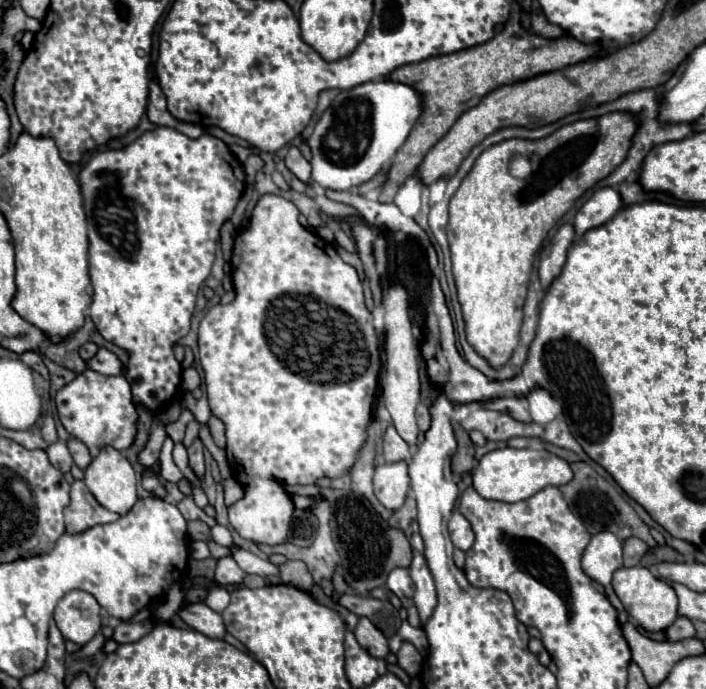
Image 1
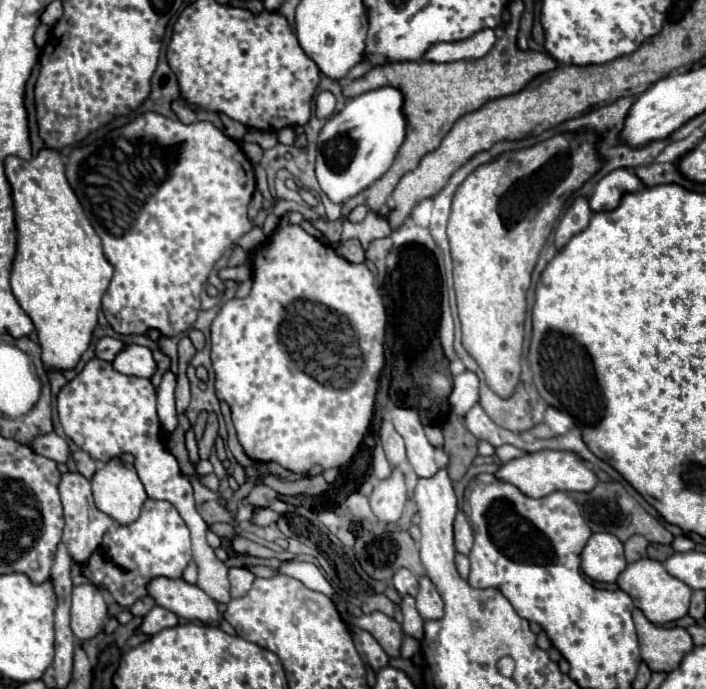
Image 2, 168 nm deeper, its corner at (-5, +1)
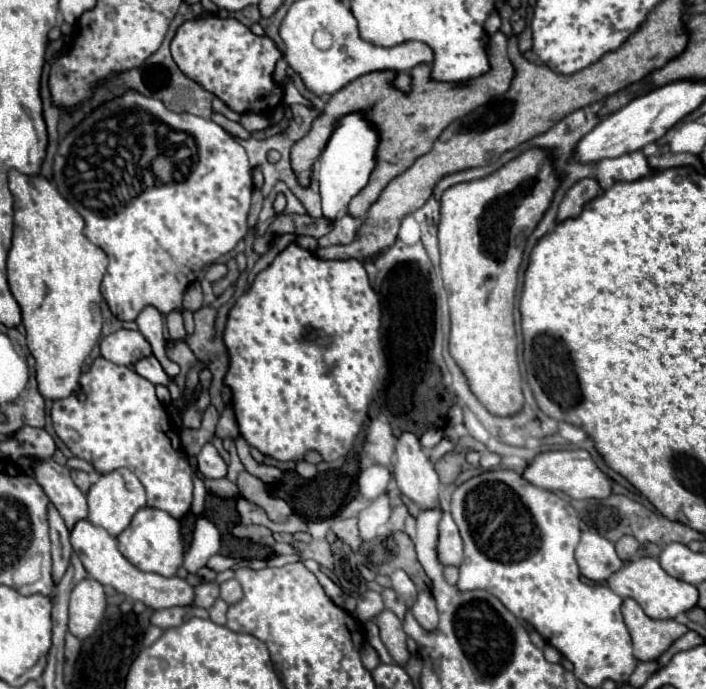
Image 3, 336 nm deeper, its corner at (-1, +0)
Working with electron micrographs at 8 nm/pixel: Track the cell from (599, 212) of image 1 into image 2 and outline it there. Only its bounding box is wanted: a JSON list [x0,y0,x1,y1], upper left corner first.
[589,170,643,212]

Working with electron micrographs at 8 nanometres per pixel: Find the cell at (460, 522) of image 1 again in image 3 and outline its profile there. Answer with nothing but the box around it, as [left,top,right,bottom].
[437,513,463,567]

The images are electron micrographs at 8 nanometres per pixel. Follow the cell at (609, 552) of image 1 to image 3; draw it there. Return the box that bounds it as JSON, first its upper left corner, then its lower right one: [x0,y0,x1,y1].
[575,531,623,581]

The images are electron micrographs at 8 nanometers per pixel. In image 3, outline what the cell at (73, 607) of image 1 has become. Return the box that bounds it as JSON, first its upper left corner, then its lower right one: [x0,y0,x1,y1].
[69,577,105,639]

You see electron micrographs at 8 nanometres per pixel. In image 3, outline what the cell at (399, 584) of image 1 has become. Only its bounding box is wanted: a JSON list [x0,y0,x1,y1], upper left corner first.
[391,569,417,607]

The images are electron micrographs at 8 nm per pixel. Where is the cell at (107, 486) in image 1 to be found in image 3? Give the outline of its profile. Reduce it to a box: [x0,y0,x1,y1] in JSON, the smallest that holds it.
[87,469,145,537]

